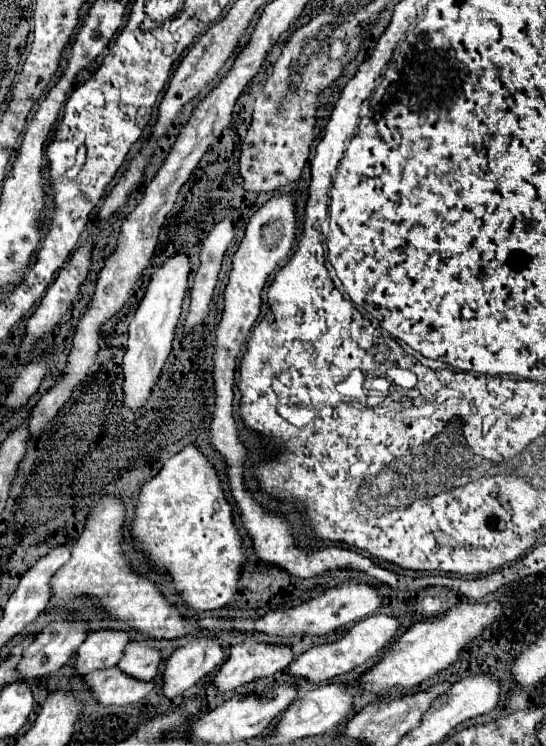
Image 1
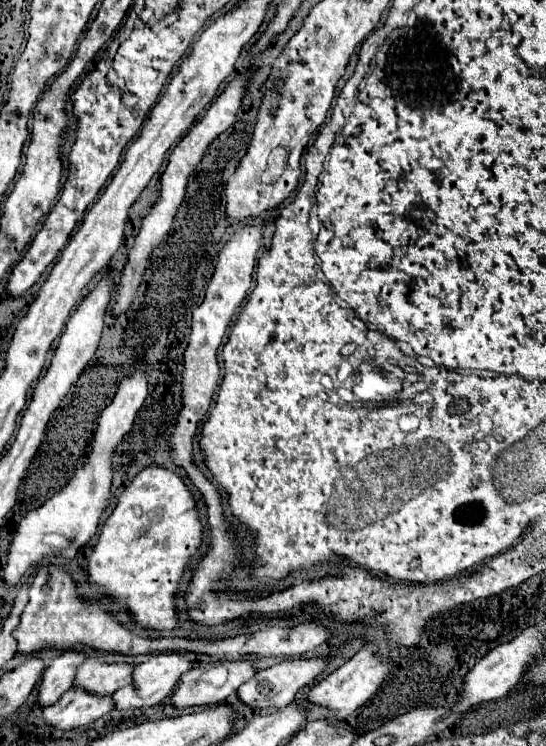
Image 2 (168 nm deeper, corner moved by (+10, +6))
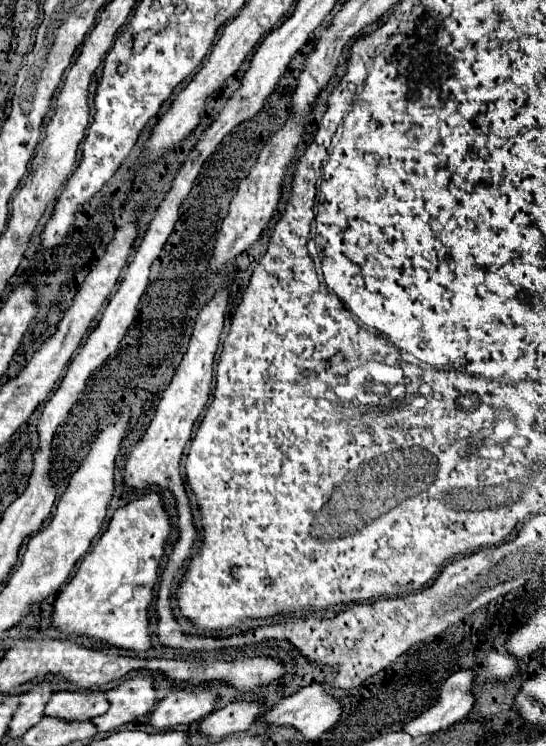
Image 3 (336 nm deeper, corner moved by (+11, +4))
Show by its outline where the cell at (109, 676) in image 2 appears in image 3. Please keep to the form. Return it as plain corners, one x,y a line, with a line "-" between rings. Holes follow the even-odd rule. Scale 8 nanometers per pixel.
76,691
76,693
54,693
48,701
44,715
58,717
64,721
90,721
108,711
106,693
102,691

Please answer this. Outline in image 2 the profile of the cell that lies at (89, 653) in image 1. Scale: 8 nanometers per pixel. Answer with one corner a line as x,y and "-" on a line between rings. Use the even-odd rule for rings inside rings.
61,651
45,669
41,677
41,687
39,687
39,703
43,707
53,705
71,685
77,673
77,667
85,661
85,653
81,651

